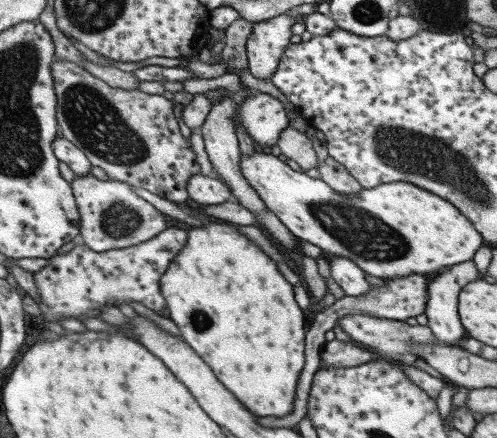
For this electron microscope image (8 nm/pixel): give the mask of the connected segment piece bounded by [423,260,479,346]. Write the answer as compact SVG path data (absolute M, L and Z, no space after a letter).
M469 260L469 262L463 262L463 264L455 264L455 268L445 268L435 278L427 280L427 300L423 314L427 318L427 328L429 328L440 344L456 346L456 342L466 336L466 332L459 320L457 306L455 306L457 304L457 292L467 282L473 282L477 278L479 278L479 274L477 274L473 262Z

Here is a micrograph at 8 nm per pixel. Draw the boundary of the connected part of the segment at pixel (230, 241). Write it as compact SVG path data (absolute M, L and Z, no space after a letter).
M207 221L205 225L200 227L186 227L186 241L179 249L175 258L167 265L165 272L159 277L159 290L161 296L165 299L166 312L164 316L171 319L175 323L179 331L180 338L185 341L215 374L215 378L227 388L229 392L256 417L274 416L279 418L291 412L291 400L293 400L293 392L295 392L295 380L299 376L299 370L303 366L303 334L305 334L305 320L303 320L303 312L297 308L295 300L293 300L293 290L291 284L285 282L285 278L281 276L281 272L277 270L275 262L253 242L249 242L245 236L241 235L229 223L215 223L215 221Z

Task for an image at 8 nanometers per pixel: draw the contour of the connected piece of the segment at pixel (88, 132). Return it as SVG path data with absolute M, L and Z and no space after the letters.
M57 58L51 62L51 77L56 99L56 123L61 136L79 148L90 166L101 168L110 180L148 190L171 202L181 203L187 200L186 184L191 176L199 174L199 164L182 136L183 128L169 96L109 87L77 64Z

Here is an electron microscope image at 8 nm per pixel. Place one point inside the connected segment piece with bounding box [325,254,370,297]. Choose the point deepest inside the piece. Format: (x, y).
(349, 277)

